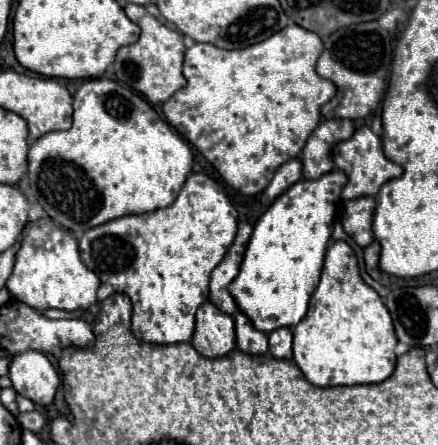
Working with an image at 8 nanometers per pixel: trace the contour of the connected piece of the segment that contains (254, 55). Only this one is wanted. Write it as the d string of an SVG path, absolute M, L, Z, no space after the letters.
M298 24L286 26L268 40L248 48L224 50L214 44L196 42L184 54L184 78L188 84L164 102L164 116L180 136L198 148L234 190L248 196L258 194L268 186L268 180L272 180L280 164L298 158L304 140L316 124L320 124L320 106L336 94L336 86L330 80L320 78L314 70L320 52L320 36Z

